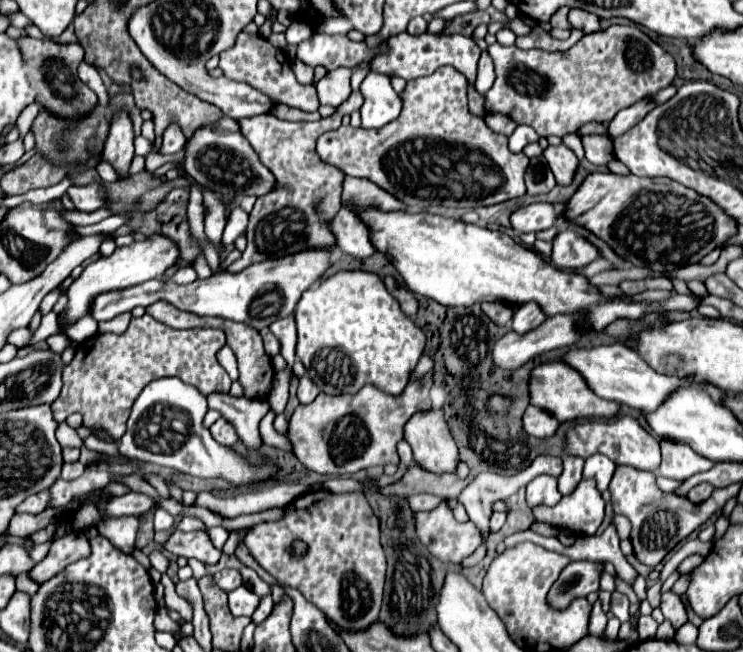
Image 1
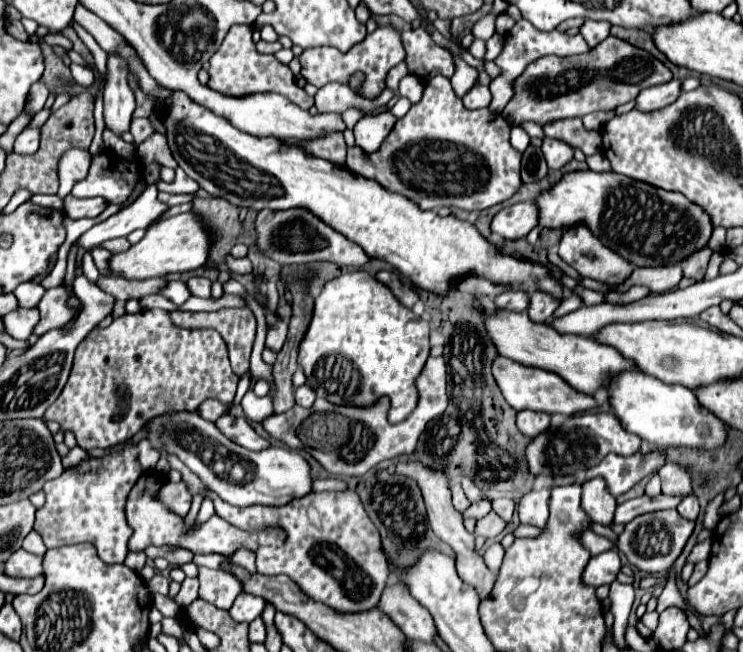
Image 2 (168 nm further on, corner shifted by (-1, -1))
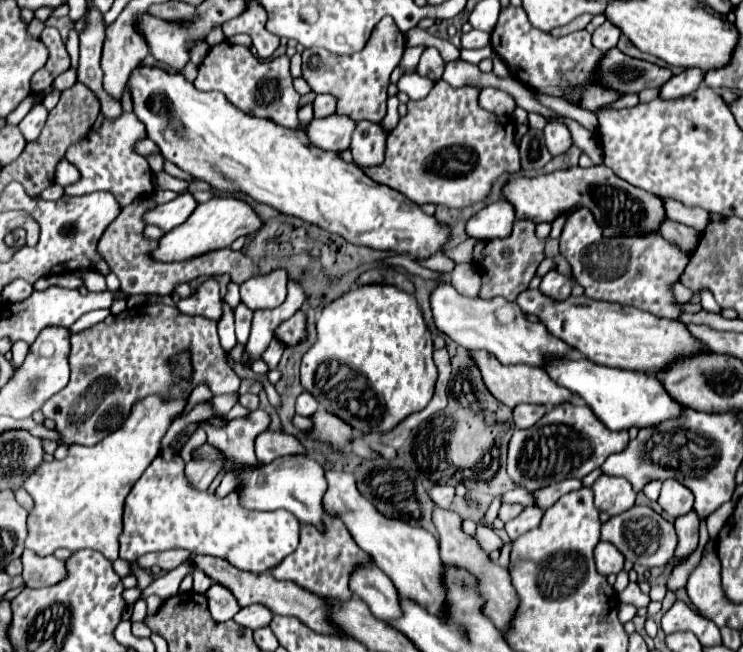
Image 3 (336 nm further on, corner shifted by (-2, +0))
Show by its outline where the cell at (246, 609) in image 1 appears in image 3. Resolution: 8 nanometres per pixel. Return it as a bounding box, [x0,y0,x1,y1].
[234,604,272,630]

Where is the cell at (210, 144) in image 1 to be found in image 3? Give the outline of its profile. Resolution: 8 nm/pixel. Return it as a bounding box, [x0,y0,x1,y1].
[128,68,452,260]

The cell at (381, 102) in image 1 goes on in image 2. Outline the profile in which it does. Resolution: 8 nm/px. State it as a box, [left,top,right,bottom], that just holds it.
[353,111,397,153]

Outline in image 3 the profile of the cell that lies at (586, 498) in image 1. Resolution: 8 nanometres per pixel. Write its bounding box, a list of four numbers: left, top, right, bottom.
[594,474,636,516]

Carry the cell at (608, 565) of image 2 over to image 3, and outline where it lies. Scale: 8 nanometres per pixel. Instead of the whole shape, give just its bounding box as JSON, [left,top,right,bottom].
[594,542,624,576]

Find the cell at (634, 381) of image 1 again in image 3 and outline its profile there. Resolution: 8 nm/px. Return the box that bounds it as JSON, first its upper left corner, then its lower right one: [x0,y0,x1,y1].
[430,284,576,368]

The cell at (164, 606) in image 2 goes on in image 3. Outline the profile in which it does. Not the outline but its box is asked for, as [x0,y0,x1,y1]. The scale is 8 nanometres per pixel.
[132,564,154,588]

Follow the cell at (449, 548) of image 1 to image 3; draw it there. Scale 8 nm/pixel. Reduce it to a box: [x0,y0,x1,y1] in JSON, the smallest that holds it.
[498,504,522,524]

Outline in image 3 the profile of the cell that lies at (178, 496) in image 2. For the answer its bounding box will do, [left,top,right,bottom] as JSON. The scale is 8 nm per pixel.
[186,460,220,490]

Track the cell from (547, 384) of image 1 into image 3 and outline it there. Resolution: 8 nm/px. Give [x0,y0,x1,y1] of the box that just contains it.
[472,350,574,408]

